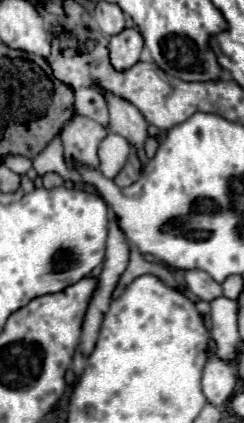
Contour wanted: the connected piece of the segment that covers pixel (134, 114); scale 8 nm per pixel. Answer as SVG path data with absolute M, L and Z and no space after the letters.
M104 92L104 100L108 104L108 112L110 112L110 132L124 136L130 144L134 144L138 148L138 156L144 158L144 140L146 140L146 120L142 116L142 112L130 104L128 100L112 94L112 92Z

